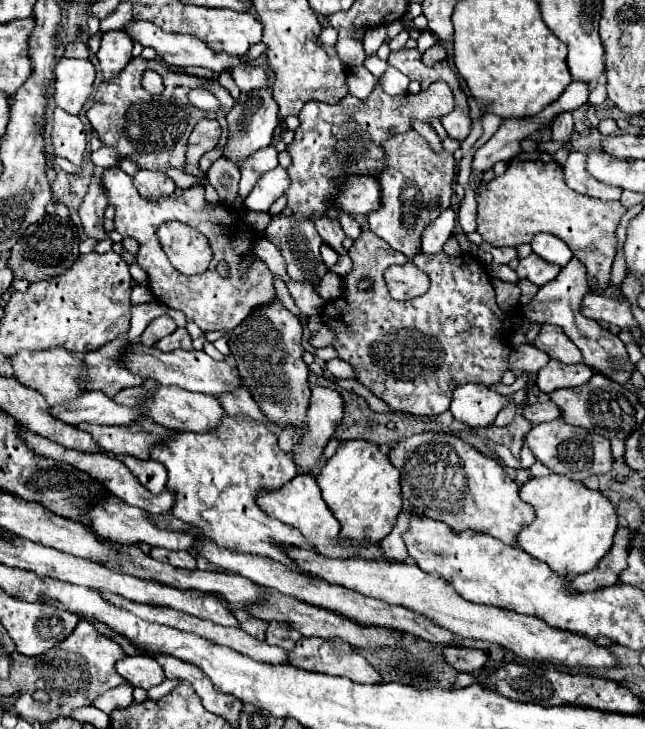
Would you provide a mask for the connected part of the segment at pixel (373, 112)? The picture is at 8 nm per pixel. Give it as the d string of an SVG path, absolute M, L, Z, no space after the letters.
M442 81L432 83L426 91L420 91L418 95L406 93L390 97L382 91L380 85L376 85L374 91L364 101L352 95L346 95L338 105L308 101L298 115L300 127L296 129L296 137L286 147L286 151L292 157L292 163L288 167L292 183L290 189L286 191L286 197L294 215L298 219L312 219L314 215L322 217L324 211L332 207L326 201L336 199L334 179L338 177L376 175L384 161L382 141L390 137L388 135L390 129L396 129L396 133L404 133L412 129L410 125L412 119L422 119L430 123L432 117L440 119L452 109L454 109L452 91Z

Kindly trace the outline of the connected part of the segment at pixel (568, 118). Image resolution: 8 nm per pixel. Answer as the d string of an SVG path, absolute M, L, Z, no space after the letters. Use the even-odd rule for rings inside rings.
M562 113L554 119L552 123L552 133L550 133L550 141L560 141L566 143L570 133L572 133L574 121L572 121L572 113Z

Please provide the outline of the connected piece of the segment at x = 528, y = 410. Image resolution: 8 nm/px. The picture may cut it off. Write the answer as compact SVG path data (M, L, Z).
M546 401L546 403L534 403L534 405L524 405L522 407L522 417L530 423L544 423L544 421L552 421L552 419L558 419L560 417L560 409L552 403L552 401Z

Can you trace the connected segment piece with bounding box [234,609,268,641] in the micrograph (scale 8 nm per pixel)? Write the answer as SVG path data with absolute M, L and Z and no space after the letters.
M240 609L240 611L234 611L234 617L238 617L238 627L244 631L244 633L250 633L250 637L258 637L258 641L264 641L264 633L268 629L268 623L250 615L248 611Z

